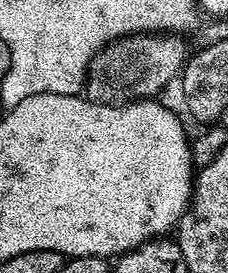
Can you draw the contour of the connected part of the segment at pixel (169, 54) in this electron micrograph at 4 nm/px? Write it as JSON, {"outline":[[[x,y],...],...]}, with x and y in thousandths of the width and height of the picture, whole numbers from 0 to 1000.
{"outline":[[[763,114],[592,121],[452,165],[395,212],[395,245],[368,300],[368,341],[434,385],[513,385],[610,363],[675,363],[693,337],[794,271],[820,220],[816,165]]]}

